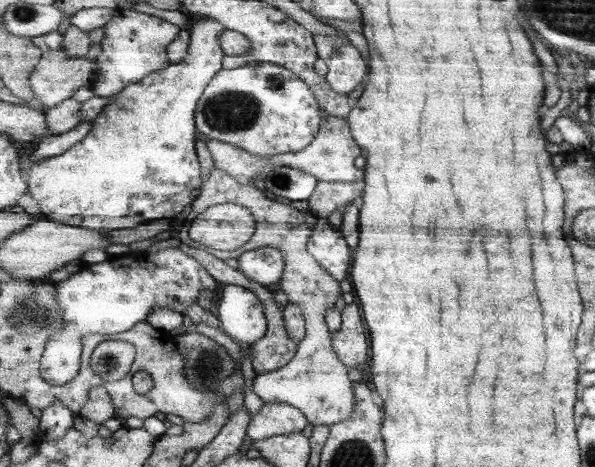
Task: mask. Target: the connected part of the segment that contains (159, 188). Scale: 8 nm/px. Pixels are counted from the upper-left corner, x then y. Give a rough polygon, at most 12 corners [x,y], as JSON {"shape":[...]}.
{"shape":[[227,26],[21,168],[47,220],[115,232],[189,214],[197,106]]}

